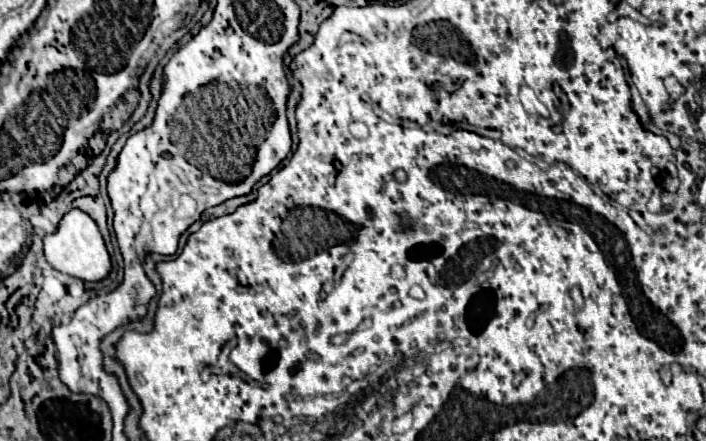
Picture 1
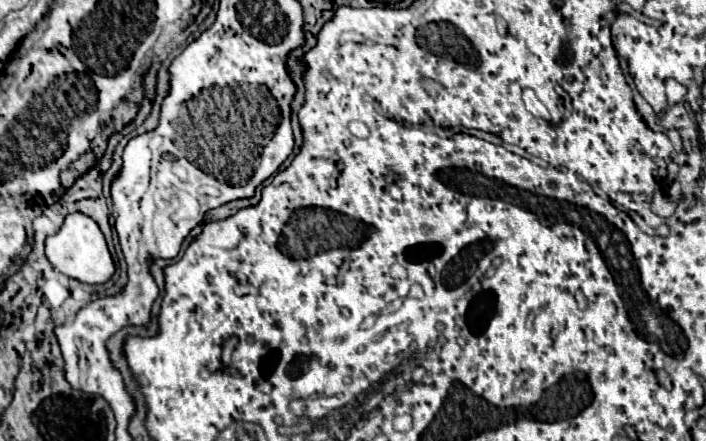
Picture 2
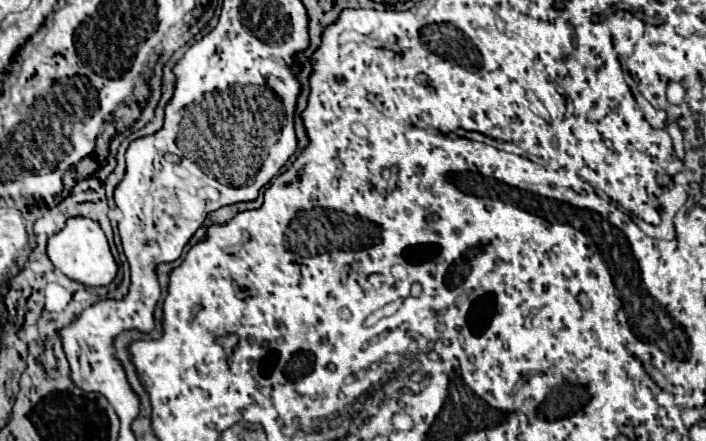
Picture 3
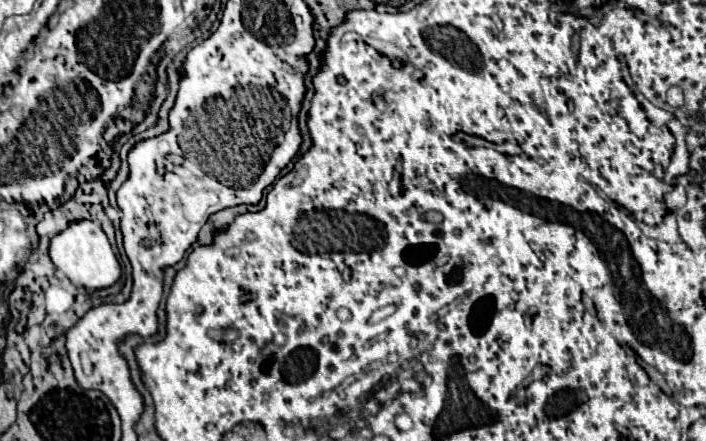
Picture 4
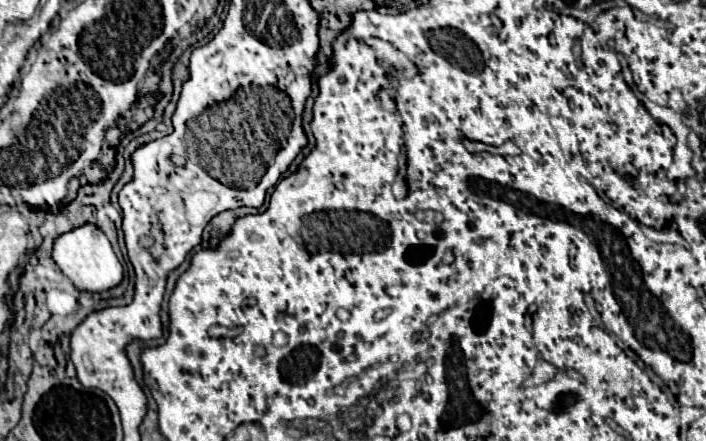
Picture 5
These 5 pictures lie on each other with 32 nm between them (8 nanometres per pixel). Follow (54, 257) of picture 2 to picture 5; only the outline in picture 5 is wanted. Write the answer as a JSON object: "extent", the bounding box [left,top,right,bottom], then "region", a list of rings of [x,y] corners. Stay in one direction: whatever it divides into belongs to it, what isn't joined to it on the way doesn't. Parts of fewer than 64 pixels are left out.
{"extent":[52,224,124,292],"region":[[[84,224],[84,228],[76,228],[60,236],[54,242],[52,258],[58,264],[58,268],[70,278],[70,282],[78,292],[104,292],[116,288],[124,278],[122,264],[118,262],[106,234],[92,224]]]}

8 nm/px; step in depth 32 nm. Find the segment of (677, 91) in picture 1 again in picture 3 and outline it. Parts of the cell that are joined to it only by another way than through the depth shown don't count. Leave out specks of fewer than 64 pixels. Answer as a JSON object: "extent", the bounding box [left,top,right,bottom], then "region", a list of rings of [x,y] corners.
{"extent":[666,82,685,105],"region":[[[669,82],[668,85],[666,90],[668,102],[671,105],[680,104],[683,101],[683,96],[685,96],[684,88],[676,82]]]}

